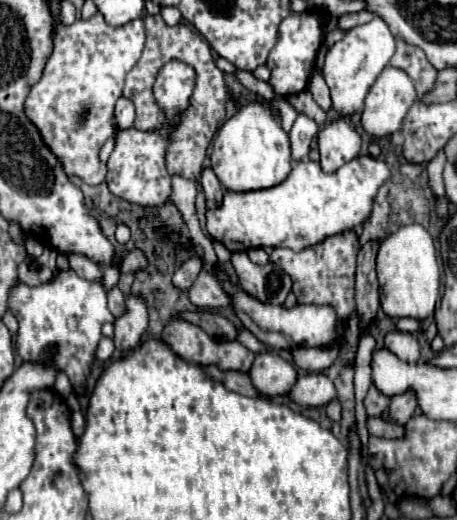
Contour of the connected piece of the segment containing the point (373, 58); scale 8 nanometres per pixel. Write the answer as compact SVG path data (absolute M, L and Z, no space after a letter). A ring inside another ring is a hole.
M376 16L368 24L352 28L340 42L336 42L328 50L326 62L324 62L324 80L330 88L332 108L338 114L352 116L354 112L362 110L362 104L370 86L376 82L376 78L380 76L380 72L384 70L384 66L394 54L394 48L396 48L394 44L396 42L392 32L388 30L388 24L384 22L384 18Z

